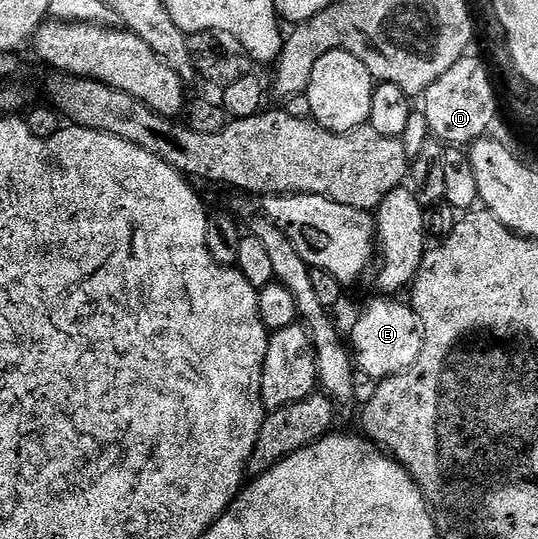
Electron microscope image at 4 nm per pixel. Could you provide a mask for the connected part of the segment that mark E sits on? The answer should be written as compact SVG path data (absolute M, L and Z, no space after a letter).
M381 298L385 300L373 300L357 316L353 324L353 344L351 340L351 355L356 367L371 378L379 382L386 380L388 376L399 374L407 370L419 358L419 350L423 350L423 330L421 320L415 314L415 310L408 303L400 304L397 298Z

